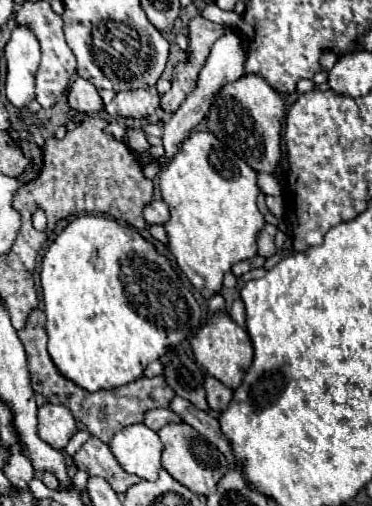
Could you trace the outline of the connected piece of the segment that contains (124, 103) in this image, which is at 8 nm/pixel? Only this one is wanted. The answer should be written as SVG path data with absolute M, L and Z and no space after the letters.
M144 88L118 92L116 98L106 106L106 112L110 116L124 116L124 118L144 118L156 110L158 110L158 94L150 94Z

